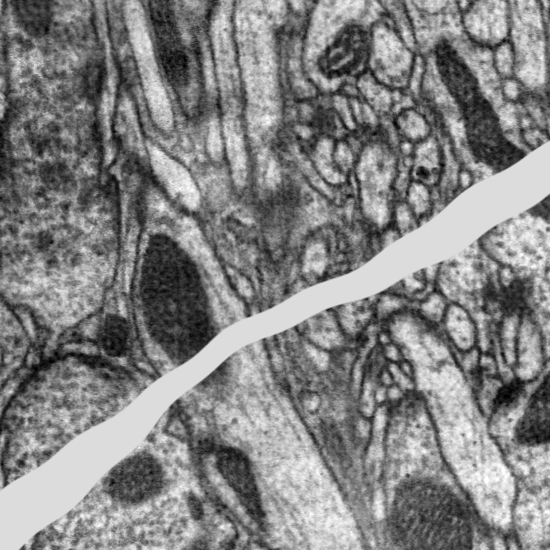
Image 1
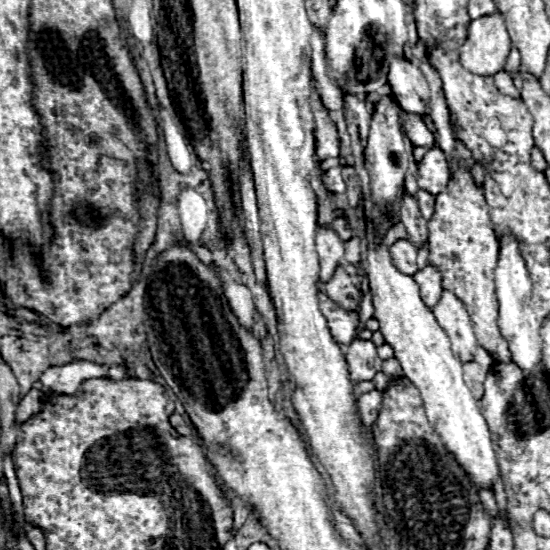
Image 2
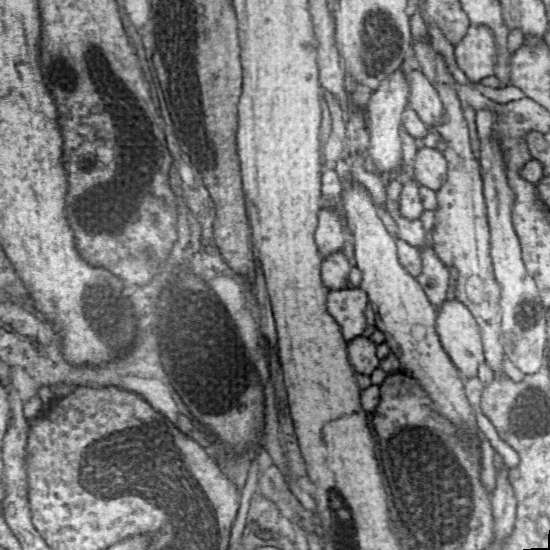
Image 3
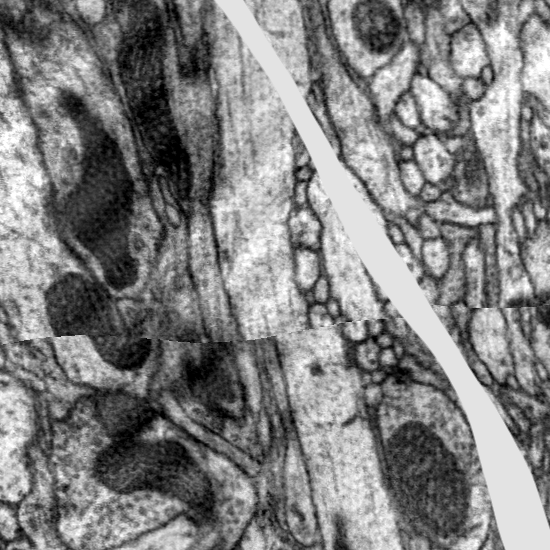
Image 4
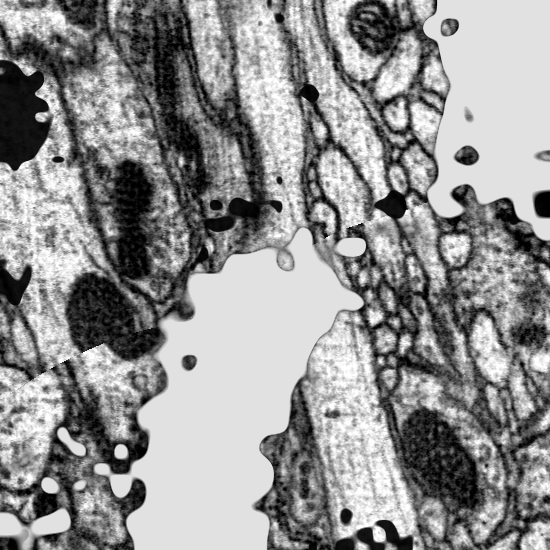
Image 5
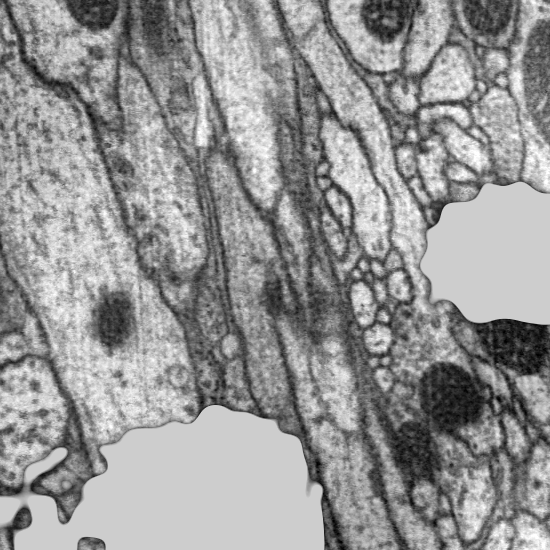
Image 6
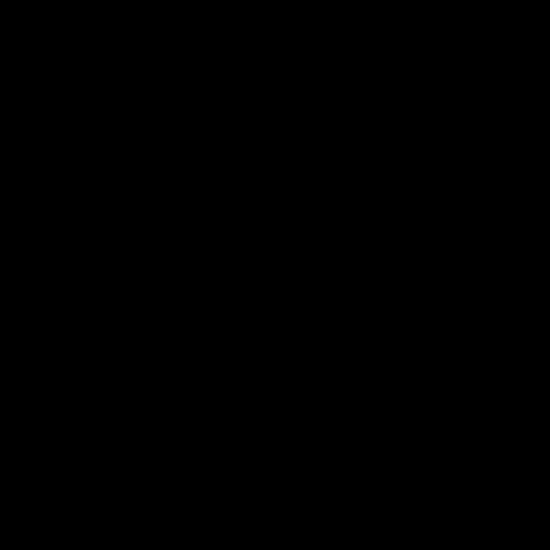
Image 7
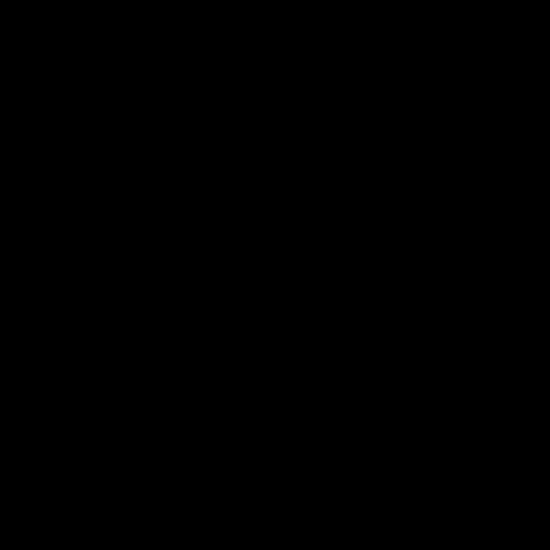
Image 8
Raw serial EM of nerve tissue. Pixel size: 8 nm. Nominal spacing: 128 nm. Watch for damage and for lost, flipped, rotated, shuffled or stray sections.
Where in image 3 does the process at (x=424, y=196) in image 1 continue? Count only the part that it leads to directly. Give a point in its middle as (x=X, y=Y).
(x=428, y=197)

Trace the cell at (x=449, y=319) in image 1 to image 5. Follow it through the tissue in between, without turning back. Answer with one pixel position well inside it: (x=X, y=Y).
(x=492, y=358)

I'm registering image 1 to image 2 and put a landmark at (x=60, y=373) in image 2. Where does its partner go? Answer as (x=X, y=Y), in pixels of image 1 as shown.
(x=48, y=355)

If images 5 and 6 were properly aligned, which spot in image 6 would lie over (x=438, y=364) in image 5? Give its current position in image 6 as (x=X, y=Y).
(x=426, y=369)

